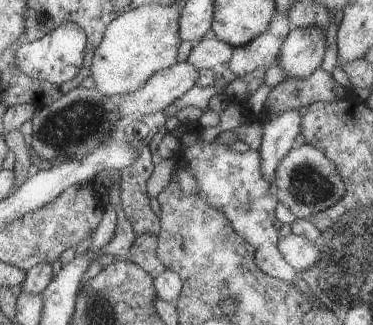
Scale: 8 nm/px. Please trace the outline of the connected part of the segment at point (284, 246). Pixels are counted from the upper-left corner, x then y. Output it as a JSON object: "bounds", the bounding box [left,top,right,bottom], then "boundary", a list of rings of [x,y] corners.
{"bounds":[277,234,321,274],"boundary":[[[289,234],[281,237],[277,242],[277,248],[284,255],[286,262],[299,274],[301,270],[311,268],[320,261],[321,252],[318,242],[307,240],[303,236]]]}

